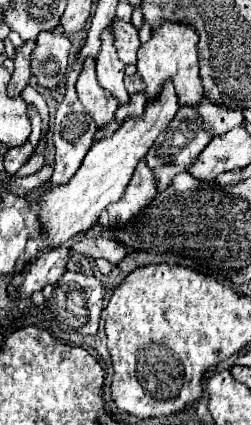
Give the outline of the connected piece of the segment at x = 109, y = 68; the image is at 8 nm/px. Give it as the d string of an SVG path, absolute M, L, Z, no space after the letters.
M106 28L106 32L102 34L102 46L100 46L100 54L96 58L96 74L98 74L100 86L106 88L120 104L130 102L130 96L128 96L124 82L122 82L124 64L120 62L118 54L116 54L110 28Z

